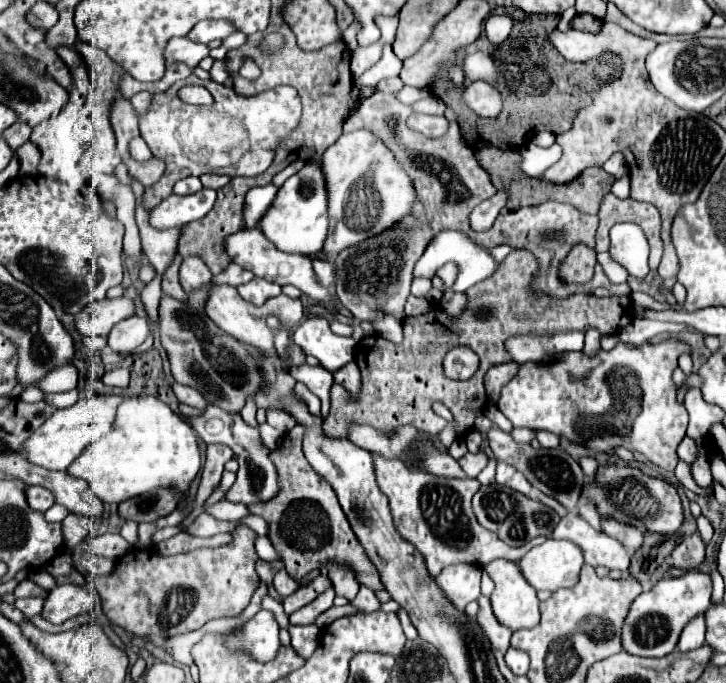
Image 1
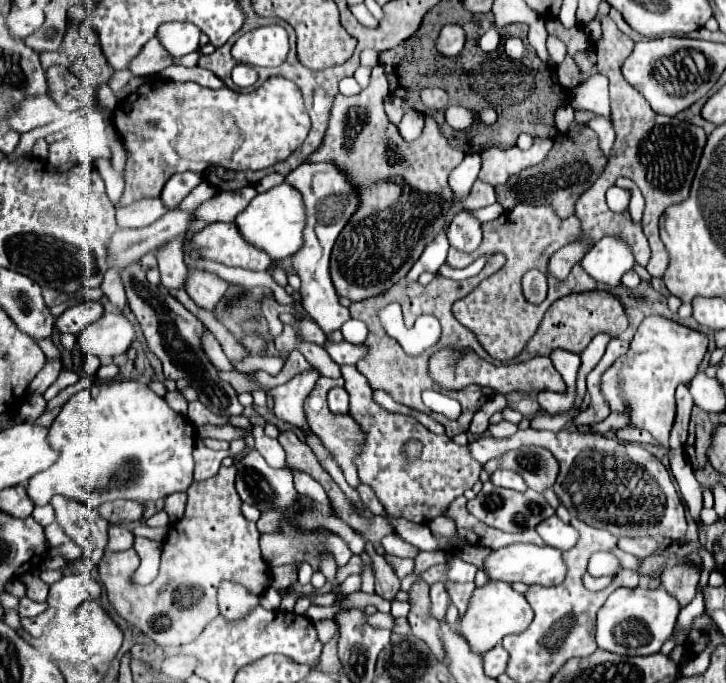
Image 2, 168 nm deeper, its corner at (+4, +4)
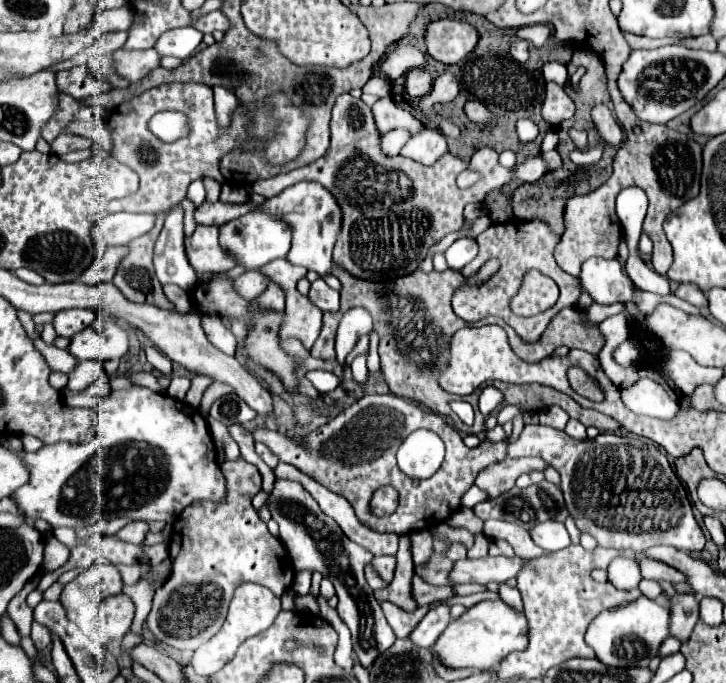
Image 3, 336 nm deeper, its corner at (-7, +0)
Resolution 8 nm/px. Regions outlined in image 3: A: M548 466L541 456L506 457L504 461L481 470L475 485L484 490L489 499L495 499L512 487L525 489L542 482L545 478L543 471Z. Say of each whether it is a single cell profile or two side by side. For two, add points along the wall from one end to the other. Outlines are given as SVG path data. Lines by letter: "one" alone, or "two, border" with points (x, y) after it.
A: two, border (542, 471), (533, 470), (522, 473), (515, 480), (515, 486)

